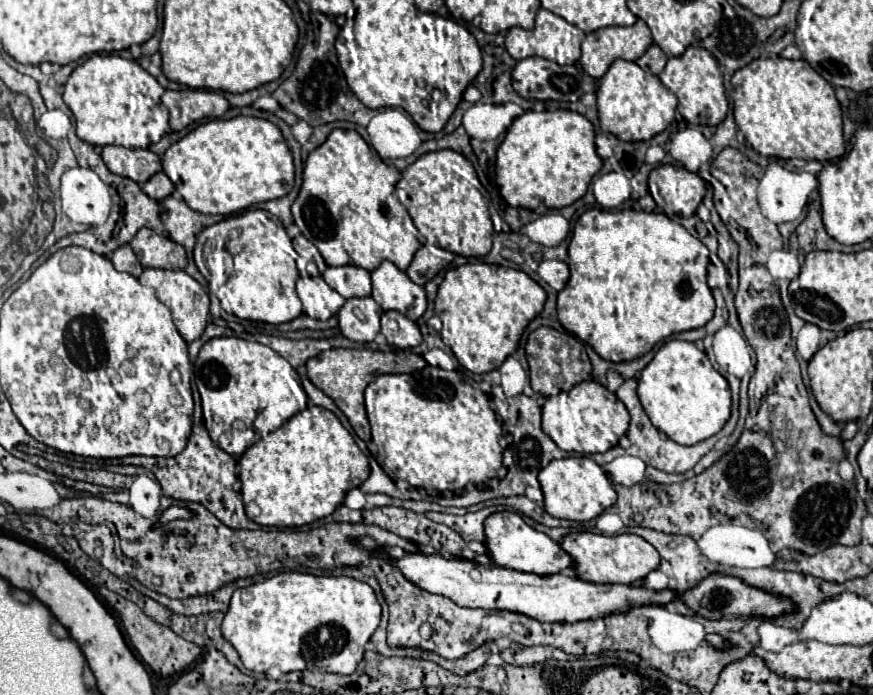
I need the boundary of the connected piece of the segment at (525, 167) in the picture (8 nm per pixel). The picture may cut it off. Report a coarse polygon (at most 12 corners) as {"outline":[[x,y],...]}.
{"outline":[[570,110],[518,116],[496,152],[508,206],[564,208],[602,158]]}

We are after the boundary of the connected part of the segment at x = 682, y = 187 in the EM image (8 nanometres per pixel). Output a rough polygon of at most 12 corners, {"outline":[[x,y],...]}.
{"outline":[[660,164],[648,190],[664,214],[688,218],[706,182],[684,168]]}

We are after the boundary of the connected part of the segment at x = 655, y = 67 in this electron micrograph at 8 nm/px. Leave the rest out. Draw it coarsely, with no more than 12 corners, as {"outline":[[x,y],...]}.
{"outline":[[652,44],[636,63],[652,74],[664,70],[668,56]]}

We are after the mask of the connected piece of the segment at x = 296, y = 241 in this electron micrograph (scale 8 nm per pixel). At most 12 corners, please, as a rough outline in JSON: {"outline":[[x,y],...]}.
{"outline":[[302,234],[293,240],[300,277],[312,276],[307,271],[310,260],[318,274],[326,270],[320,252]]}

